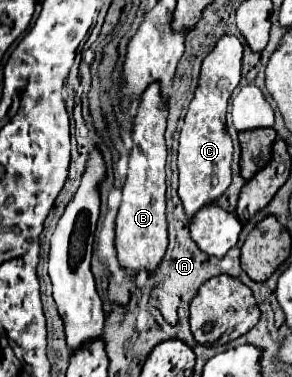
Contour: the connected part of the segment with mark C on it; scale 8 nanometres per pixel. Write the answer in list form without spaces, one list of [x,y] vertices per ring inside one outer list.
[[[223,36],[201,64],[199,86],[185,114],[185,124],[179,134],[179,198],[185,214],[195,216],[203,206],[217,202],[217,198],[231,186],[231,158],[233,140],[227,132],[227,102],[241,80],[243,46],[235,36]]]

